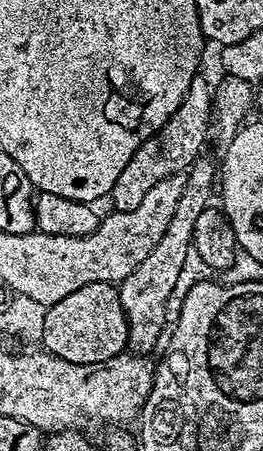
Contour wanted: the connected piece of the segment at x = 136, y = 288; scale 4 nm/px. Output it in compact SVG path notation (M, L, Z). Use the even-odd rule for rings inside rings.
M208 157L196 159L192 167L188 168L185 178L185 188L179 197L179 201L175 207L175 217L171 217L171 225L167 227L167 233L163 233L163 237L159 239L159 245L155 245L155 249L151 249L151 253L147 255L146 260L140 265L135 265L135 269L131 269L131 273L127 273L127 277L119 285L121 300L123 301L123 311L127 317L127 325L129 326L129 346L128 350L133 353L149 353L157 342L162 342L163 336L167 331L167 323L165 327L165 314L169 311L169 298L173 295L173 290L177 287L177 282L181 279L181 274L185 271L185 262L188 261L189 255L191 259L191 248L193 246L193 234L195 233L195 221L199 221L199 213L203 213L205 207L210 206L212 197L215 195L215 188L219 183L219 167L216 162L213 163Z

